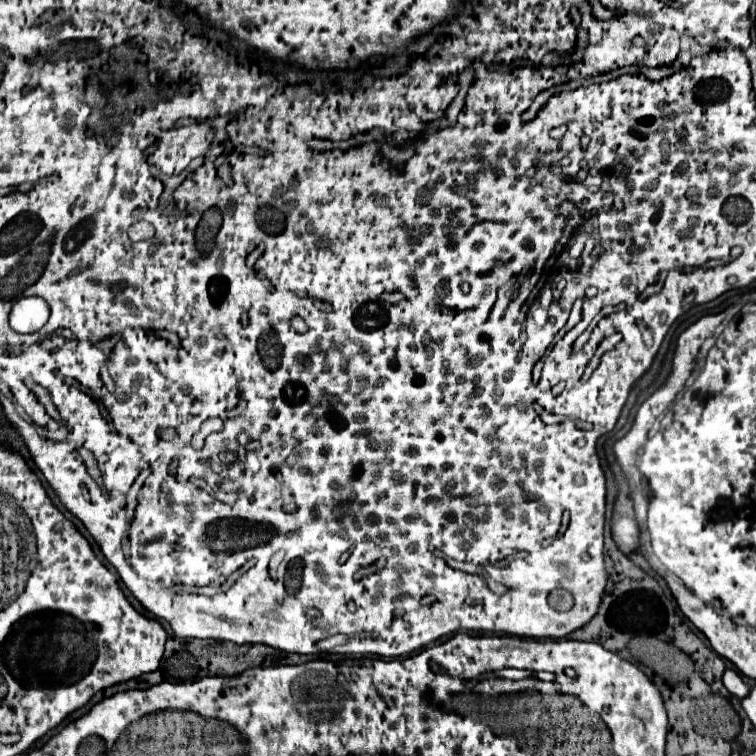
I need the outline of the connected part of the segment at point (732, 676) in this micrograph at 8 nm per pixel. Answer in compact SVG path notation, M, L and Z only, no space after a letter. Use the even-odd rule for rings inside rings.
M726 670L724 676L722 676L722 682L724 682L726 690L728 690L732 696L738 696L738 698L744 698L744 696L748 694L748 690L750 690L734 670Z

